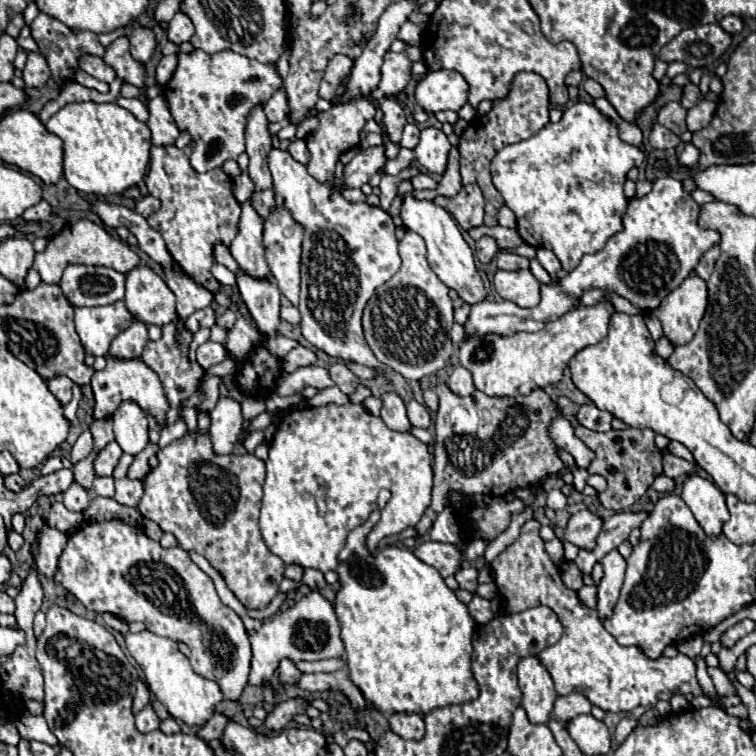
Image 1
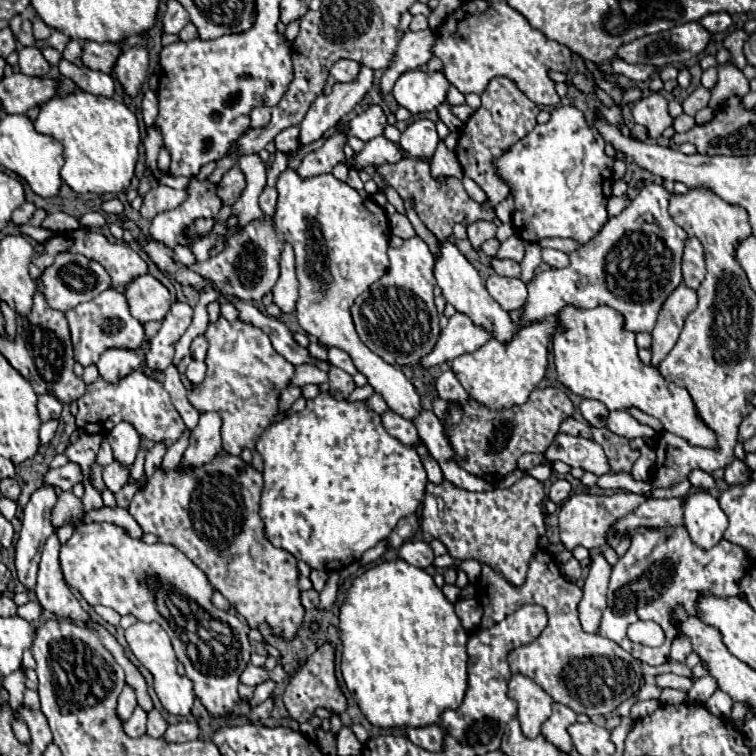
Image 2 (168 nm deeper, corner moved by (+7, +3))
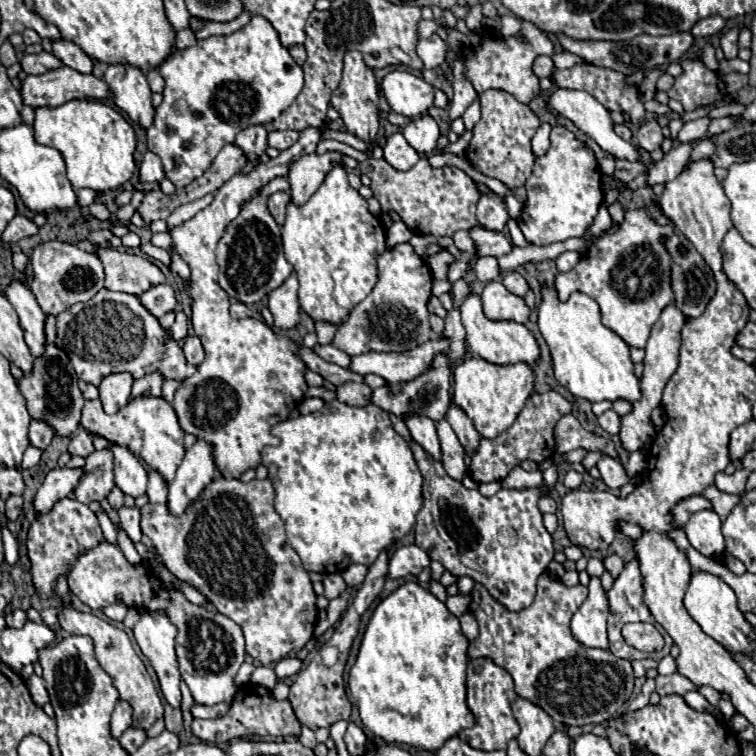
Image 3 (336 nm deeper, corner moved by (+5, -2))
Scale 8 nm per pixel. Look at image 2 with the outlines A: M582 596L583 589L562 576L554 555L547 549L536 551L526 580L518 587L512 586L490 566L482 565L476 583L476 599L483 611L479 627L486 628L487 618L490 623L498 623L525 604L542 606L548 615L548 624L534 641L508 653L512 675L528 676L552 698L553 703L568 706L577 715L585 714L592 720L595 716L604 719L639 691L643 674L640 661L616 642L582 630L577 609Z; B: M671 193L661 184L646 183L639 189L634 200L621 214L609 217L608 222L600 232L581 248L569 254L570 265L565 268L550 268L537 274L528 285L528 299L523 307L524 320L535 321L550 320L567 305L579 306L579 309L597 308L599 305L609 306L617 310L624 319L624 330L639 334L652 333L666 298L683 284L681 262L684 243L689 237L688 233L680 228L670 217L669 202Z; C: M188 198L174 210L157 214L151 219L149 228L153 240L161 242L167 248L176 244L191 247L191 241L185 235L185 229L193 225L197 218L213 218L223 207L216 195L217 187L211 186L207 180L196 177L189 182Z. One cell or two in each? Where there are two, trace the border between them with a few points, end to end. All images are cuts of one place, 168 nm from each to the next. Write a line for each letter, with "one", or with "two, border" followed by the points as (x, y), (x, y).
A: one
B: one
C: one

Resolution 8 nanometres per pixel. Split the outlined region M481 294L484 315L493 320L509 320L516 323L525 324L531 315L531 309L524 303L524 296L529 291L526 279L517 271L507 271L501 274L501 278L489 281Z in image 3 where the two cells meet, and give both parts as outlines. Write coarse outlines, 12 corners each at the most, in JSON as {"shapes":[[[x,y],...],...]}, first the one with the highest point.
{"shapes":[[[515,270],[501,274],[499,281],[514,295],[524,298],[526,279]],[[499,280],[481,294],[484,315],[525,324],[531,309]]]}

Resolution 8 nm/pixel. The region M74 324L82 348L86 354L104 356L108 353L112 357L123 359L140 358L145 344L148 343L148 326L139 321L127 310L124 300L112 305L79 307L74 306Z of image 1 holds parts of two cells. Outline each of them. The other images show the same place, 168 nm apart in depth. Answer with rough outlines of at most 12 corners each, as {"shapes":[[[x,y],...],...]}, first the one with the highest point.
{"shapes":[[[124,300],[74,306],[86,354],[104,356],[133,320]],[[133,316],[129,328],[114,337],[108,353],[140,358],[148,326]]]}

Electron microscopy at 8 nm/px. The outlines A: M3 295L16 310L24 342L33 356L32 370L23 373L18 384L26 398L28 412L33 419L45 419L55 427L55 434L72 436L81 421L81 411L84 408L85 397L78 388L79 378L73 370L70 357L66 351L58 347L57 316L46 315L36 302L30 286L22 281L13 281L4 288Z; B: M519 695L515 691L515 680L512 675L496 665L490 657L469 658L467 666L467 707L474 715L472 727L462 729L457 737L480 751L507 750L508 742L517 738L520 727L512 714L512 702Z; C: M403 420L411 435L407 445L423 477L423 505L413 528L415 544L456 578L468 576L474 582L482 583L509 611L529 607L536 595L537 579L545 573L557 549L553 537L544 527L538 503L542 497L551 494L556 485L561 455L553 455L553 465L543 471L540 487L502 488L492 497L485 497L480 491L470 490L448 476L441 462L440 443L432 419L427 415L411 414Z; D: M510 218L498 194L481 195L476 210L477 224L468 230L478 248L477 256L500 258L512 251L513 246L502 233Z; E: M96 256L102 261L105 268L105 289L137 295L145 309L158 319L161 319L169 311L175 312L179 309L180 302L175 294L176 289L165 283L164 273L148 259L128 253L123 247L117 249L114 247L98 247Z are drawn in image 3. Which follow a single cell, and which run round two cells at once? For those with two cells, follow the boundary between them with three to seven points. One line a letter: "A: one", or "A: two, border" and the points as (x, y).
A: two, border (46, 315), (43, 327), (43, 350), (39, 355), (33, 357)
B: one
C: two, border (411, 439), (413, 438), (429, 454), (440, 460)
D: two, border (477, 224), (484, 229), (501, 232)
E: two, border (165, 283), (155, 284), (138, 296)

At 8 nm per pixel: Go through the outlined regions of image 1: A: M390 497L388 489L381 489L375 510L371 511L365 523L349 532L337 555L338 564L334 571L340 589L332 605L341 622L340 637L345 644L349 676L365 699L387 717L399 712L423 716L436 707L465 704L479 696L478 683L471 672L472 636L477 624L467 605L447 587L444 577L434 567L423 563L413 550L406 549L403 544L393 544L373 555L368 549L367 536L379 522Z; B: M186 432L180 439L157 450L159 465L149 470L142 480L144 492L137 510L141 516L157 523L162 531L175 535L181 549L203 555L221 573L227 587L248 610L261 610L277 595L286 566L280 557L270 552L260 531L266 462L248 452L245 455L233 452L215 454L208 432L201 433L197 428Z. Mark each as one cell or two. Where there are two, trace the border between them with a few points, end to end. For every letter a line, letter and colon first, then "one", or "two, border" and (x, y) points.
A: one
B: one

